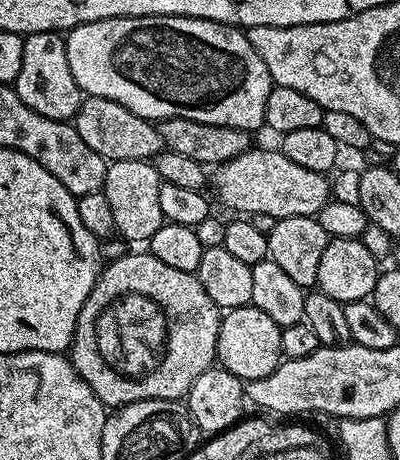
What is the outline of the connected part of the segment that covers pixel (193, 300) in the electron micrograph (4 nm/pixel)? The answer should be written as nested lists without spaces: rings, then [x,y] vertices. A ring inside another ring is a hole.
[[[128,253],[121,261],[106,264],[93,285],[73,333],[69,358],[75,372],[97,393],[108,409],[146,399],[182,400],[187,390],[216,362],[217,333],[221,311],[205,293],[195,273],[172,269],[150,253]]]

